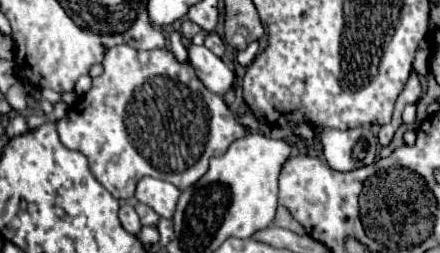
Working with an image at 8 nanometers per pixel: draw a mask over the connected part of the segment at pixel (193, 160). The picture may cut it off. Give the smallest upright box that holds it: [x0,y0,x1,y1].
[57,44,245,200]

